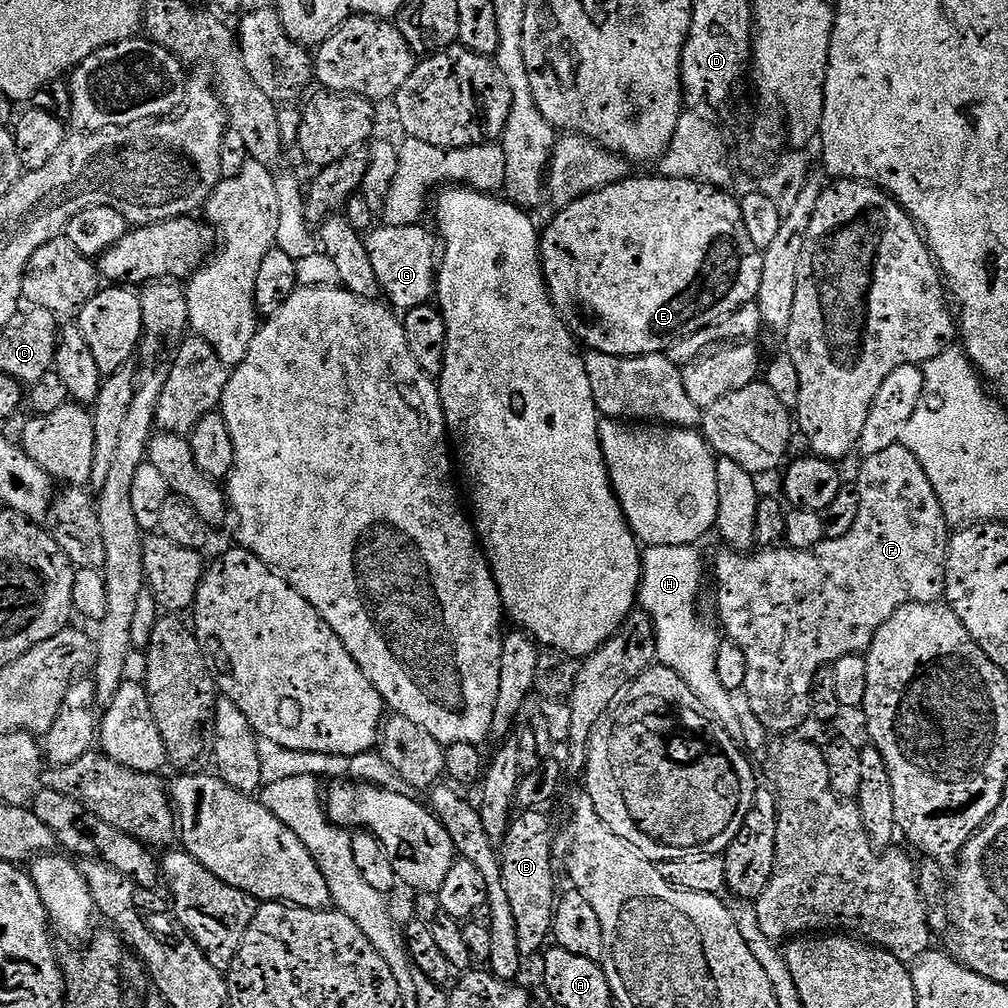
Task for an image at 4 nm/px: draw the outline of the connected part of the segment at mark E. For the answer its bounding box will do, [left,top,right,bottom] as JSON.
[540,174,764,356]

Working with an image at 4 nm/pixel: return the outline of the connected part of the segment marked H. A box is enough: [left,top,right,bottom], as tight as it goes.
[638,544,744,741]

